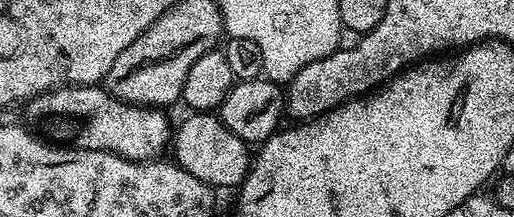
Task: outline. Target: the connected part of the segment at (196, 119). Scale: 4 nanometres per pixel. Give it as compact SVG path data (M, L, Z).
M191 112L186 115L188 118L183 123L176 125L173 130L173 155L174 161L185 172L189 172L193 176L197 176L197 180L206 182L212 188L220 188L219 186L231 186L238 188L242 182L247 179L247 171L251 169L253 154L248 143L241 140L241 136L237 136L232 132L221 119L211 112Z

